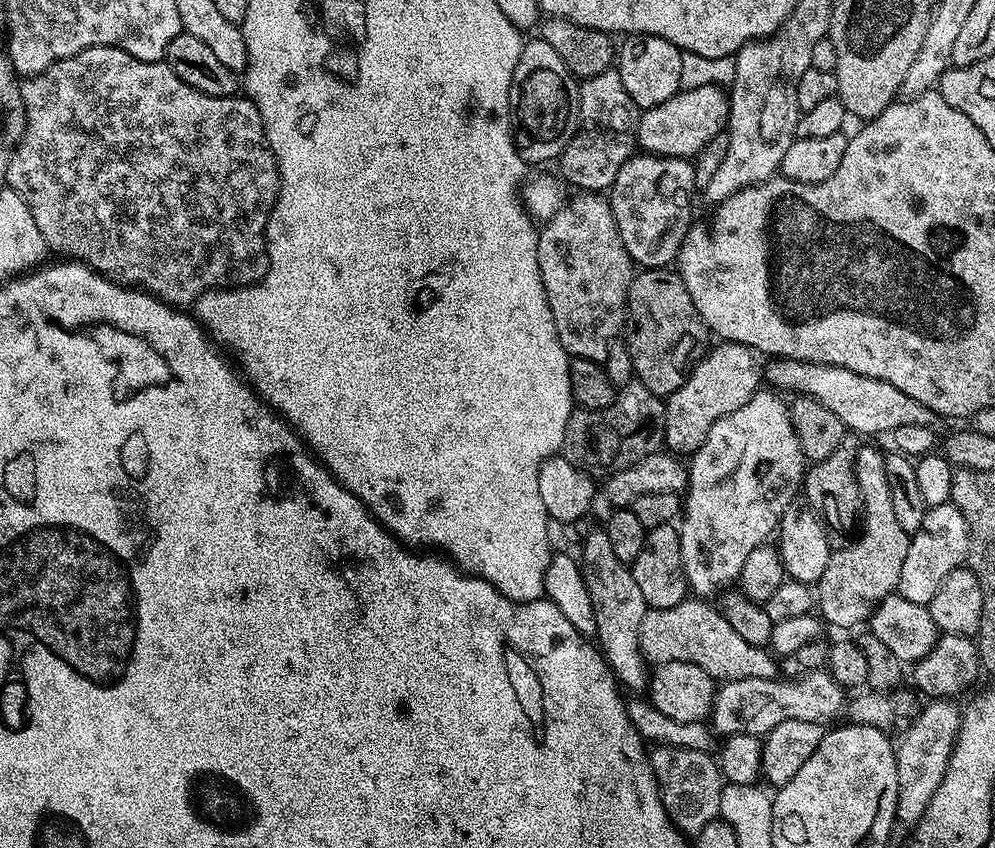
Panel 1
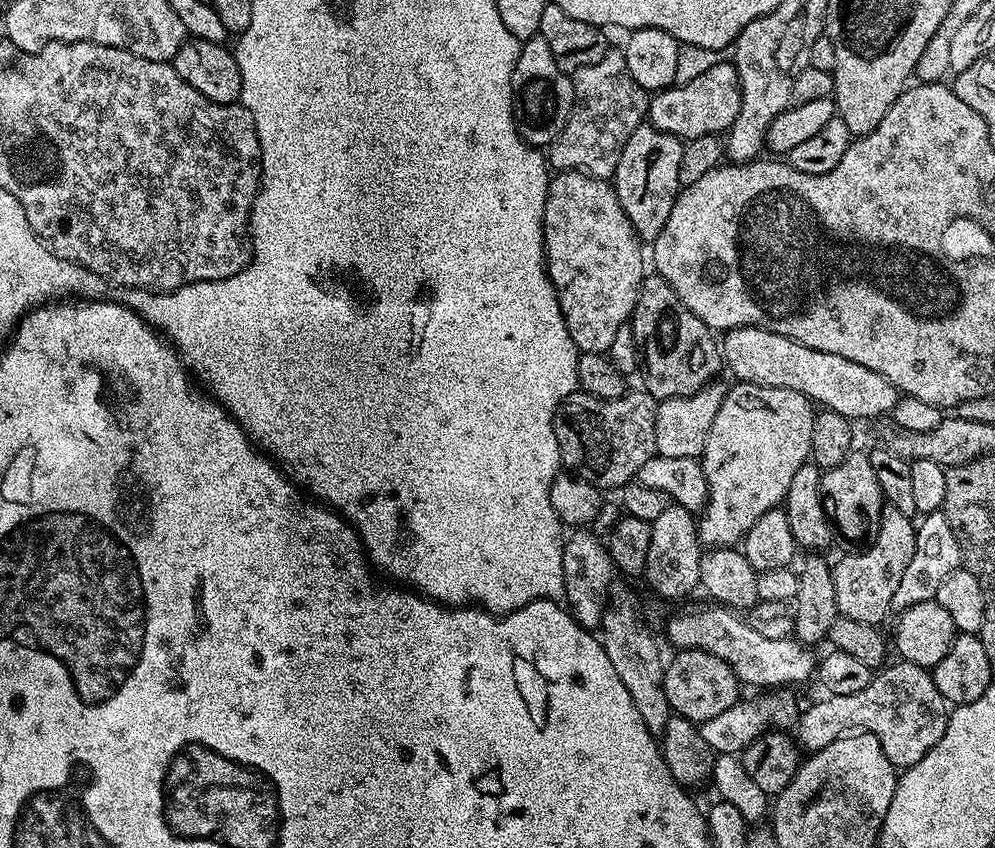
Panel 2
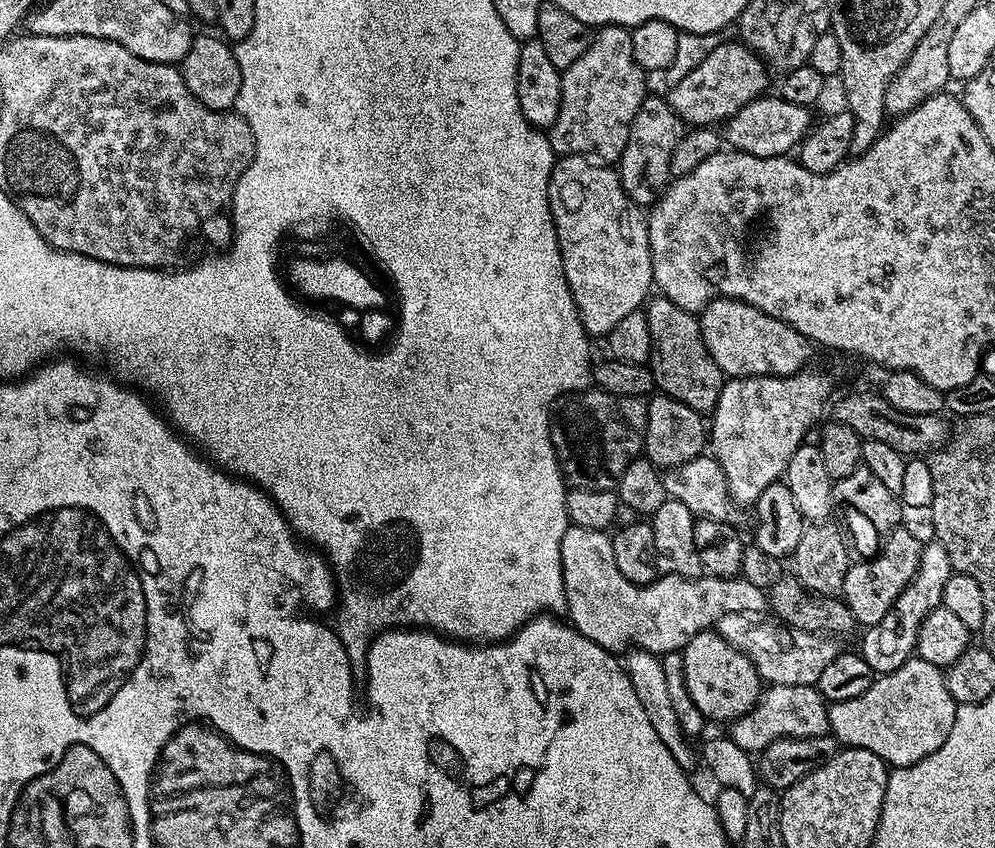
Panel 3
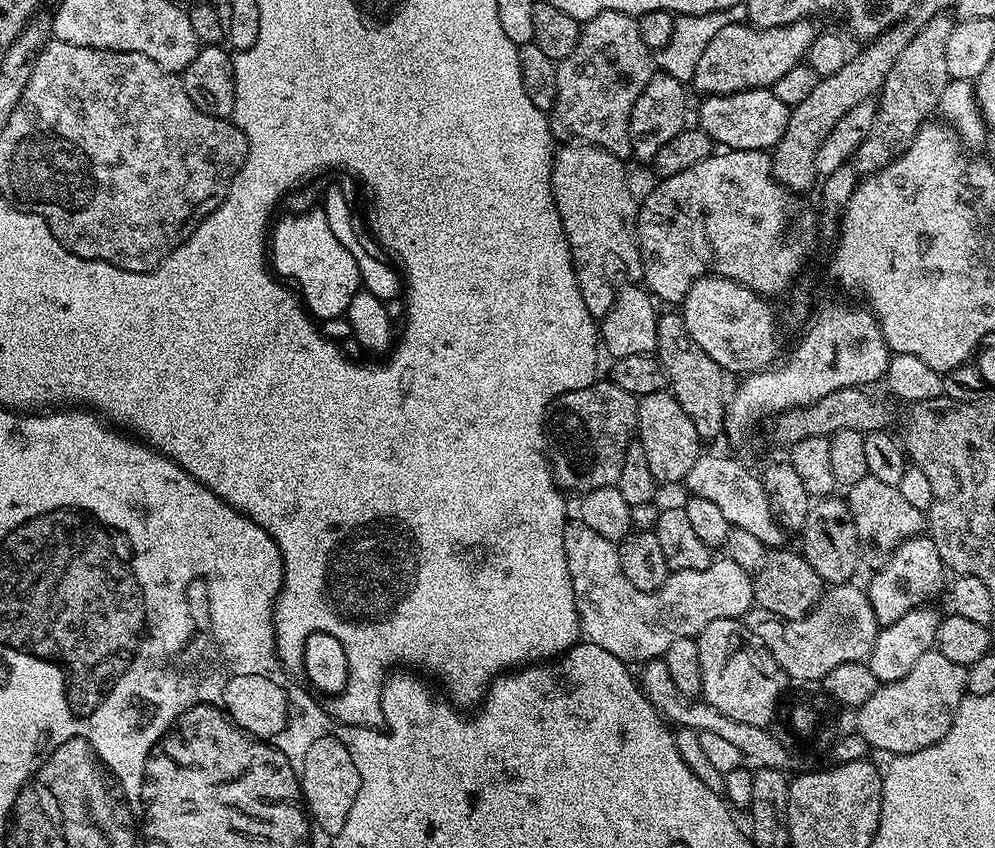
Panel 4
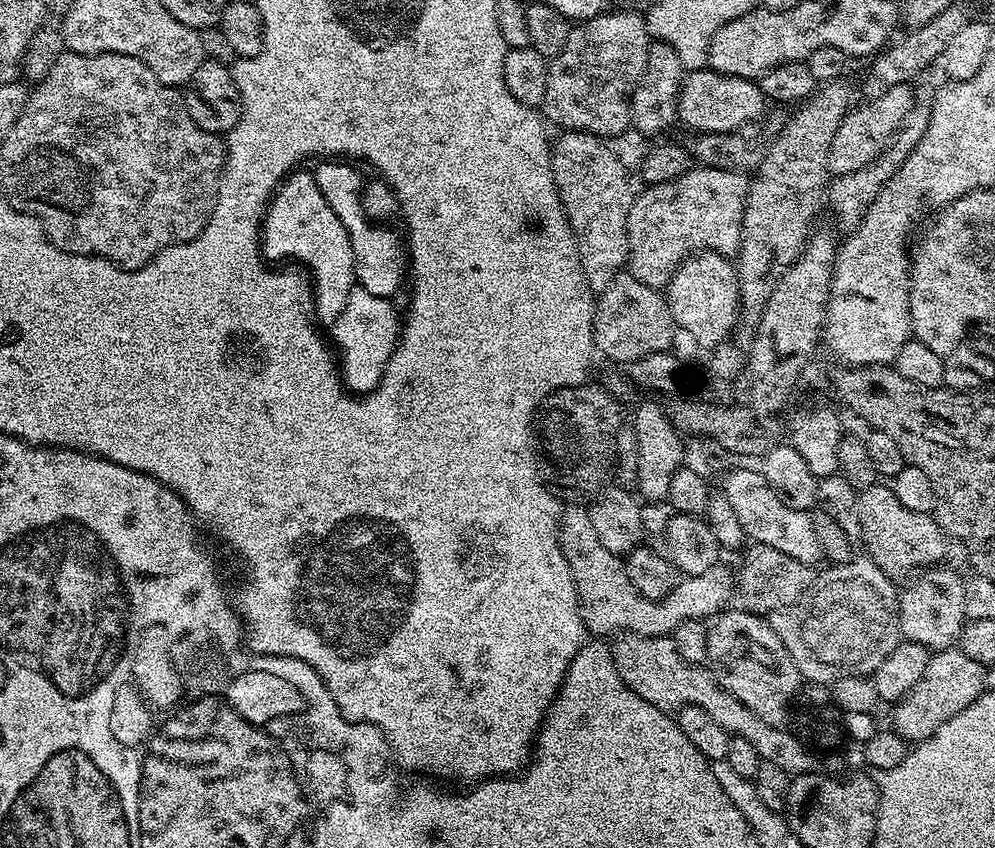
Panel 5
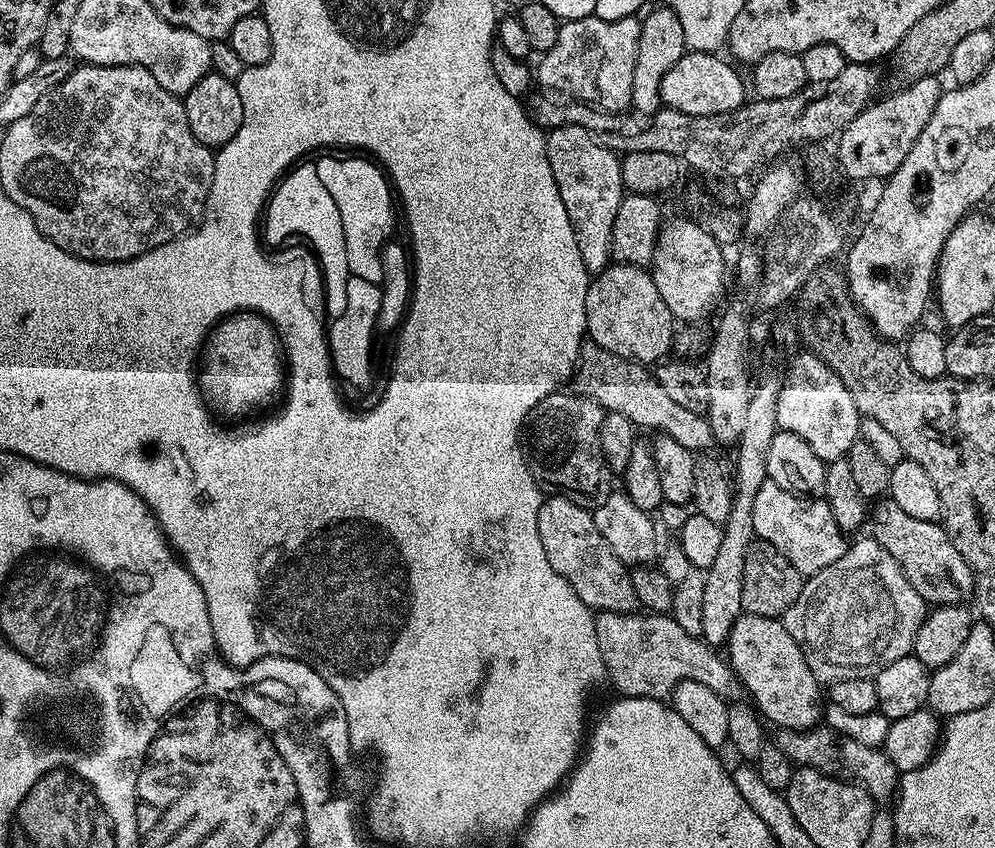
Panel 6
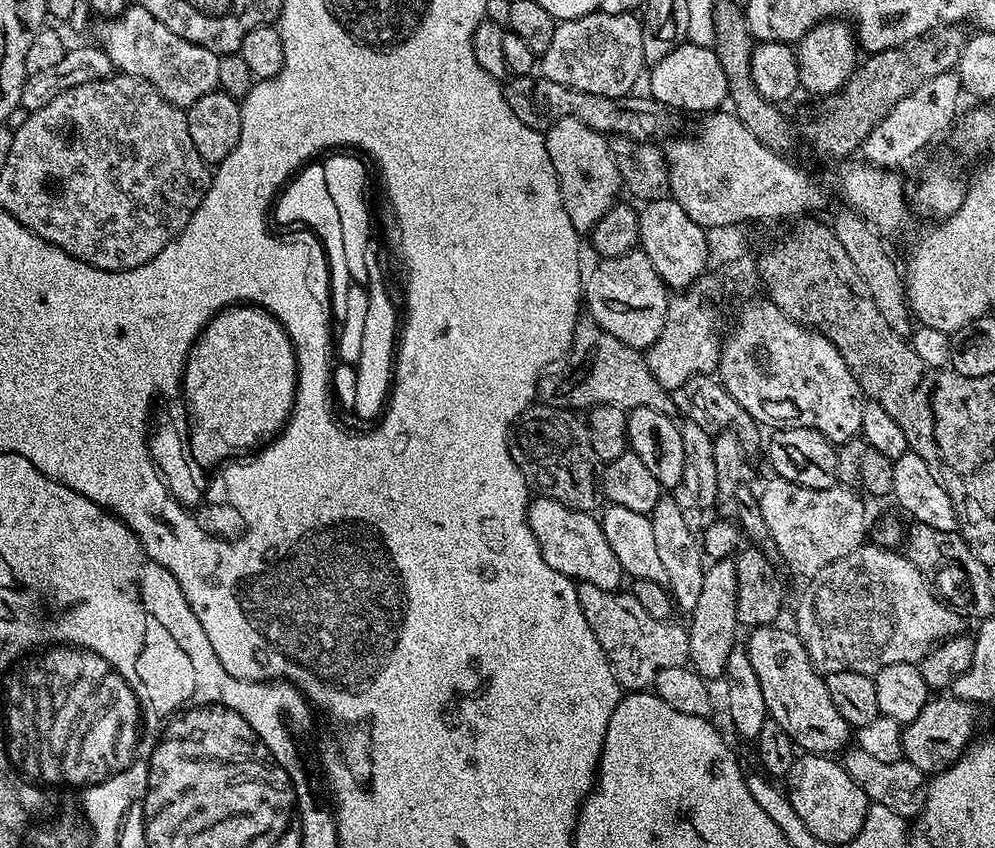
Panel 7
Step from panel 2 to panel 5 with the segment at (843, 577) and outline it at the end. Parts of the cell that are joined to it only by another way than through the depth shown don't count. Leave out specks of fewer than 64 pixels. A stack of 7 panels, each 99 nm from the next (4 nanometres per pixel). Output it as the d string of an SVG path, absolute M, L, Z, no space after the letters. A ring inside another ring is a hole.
M929 566L915 573L898 592L901 637L909 644L921 644L932 652L953 647L966 623L965 577L959 576L955 567L944 567Z

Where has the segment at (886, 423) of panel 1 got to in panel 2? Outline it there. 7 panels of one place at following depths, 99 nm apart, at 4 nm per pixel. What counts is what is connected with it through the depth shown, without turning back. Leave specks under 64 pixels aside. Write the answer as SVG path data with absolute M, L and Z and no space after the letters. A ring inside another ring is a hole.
M746 326L730 328L722 336L722 360L730 371L736 375L737 381L746 384L757 384L760 388L781 388L782 390L798 390L813 405L829 412L837 412L853 422L872 420L875 416L887 417L898 399L896 387L889 380L882 378L867 366L858 366L858 362L850 362L850 358L842 358L839 354L826 354L822 350L810 350L810 346L802 346L802 342L794 342L777 332L765 328Z

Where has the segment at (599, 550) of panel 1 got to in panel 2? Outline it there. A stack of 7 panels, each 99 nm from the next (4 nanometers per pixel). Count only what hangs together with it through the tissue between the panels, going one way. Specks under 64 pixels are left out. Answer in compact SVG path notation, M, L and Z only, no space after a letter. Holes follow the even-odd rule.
M617 594L609 599L609 605L604 610L599 626L600 641L606 650L606 656L618 673L618 678L621 678L626 690L630 691L630 698L633 699L640 715L639 719L646 722L653 734L660 734L672 715L664 688L666 662L633 600L624 594Z

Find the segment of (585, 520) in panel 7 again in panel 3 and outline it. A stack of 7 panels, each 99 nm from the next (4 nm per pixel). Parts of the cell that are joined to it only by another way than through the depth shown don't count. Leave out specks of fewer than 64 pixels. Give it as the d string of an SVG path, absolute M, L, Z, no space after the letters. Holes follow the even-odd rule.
M572 524L566 530L566 534L562 534L560 553L567 619L572 627L579 630L586 638L590 638L590 642L602 646L613 654L620 654L620 651L623 653L631 648L655 654L680 652L690 642L690 638L694 638L694 634L709 631L726 614L760 614L756 612L767 613L770 608L768 592L754 586L754 582L746 582L741 575L701 574L695 580L685 576L661 575L650 584L630 582L614 562L612 537L607 531L586 530L582 526Z

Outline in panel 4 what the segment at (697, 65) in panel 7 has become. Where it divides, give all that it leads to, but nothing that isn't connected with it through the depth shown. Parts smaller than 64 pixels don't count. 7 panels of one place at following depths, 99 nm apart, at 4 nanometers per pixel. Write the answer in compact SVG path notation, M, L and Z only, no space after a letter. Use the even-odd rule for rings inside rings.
M751 88L734 94L705 96L699 102L698 126L712 140L713 145L721 149L763 152L775 148L782 134L786 134L790 106L774 98L771 88Z

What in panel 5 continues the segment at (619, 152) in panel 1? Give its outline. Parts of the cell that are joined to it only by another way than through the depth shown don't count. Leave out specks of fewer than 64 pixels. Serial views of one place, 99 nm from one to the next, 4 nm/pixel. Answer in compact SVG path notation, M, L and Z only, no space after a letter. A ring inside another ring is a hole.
M605 10L589 20L579 21L573 27L570 38L566 38L562 54L551 57L542 112L549 121L552 119L557 124L557 129L590 132L601 138L620 136L624 131L629 131L632 123L632 95L638 86L638 78L642 78L642 70L646 70L650 37L643 15L639 11L612 11Z

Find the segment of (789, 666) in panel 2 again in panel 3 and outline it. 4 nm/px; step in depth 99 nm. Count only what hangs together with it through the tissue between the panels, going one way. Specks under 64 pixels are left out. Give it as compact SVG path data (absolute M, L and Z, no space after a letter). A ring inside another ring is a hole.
M726 614L714 625L718 633L730 646L734 646L758 670L761 681L772 686L794 686L807 688L815 686L818 678L822 678L822 670L834 662L838 654L837 641L831 636L814 632L803 632L797 628L790 628L780 622L759 624L759 619L749 614Z

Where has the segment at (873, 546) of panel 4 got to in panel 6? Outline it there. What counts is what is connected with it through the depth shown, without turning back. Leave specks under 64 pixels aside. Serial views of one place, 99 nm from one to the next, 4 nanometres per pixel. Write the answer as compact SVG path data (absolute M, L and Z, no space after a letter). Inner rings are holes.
M891 498L885 499L876 508L876 513L871 513L870 520L876 525L873 526L871 535L882 546L882 550L886 550L886 554L890 554L890 558L894 558L894 562L898 562L898 566L906 574L906 578L910 582L910 586L914 586L914 590L918 590L918 594L922 594L922 598L932 606L941 604L959 604L972 600L972 592L976 588L977 573L966 562L966 558L962 558L962 554L958 554L958 550L954 546L954 542L948 537L948 532L944 528L943 523L935 520L923 520L922 518L910 518L910 514L906 514L906 510L901 510Z

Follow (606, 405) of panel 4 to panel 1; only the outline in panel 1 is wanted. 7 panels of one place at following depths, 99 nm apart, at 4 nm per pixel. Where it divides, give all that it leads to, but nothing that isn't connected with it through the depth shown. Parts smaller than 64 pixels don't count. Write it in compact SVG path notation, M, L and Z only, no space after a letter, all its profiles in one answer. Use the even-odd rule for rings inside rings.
M633 382L617 391L616 401L610 406L593 412L588 408L577 407L566 422L562 454L570 463L578 466L593 478L599 478L599 476L607 478L616 472L626 470L630 466L642 462L642 458L661 451L664 444L664 405L665 401L650 390L646 390L644 384Z

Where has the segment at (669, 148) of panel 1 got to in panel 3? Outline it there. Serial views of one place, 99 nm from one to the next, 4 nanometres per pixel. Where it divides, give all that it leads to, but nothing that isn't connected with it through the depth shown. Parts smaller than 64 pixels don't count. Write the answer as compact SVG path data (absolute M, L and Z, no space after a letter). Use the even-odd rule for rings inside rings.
M722 42L706 54L706 59L695 70L690 70L682 82L671 85L666 92L669 106L680 116L688 126L716 126L727 120L742 106L751 100L765 95L769 91L769 69L763 60L743 42L728 44Z

